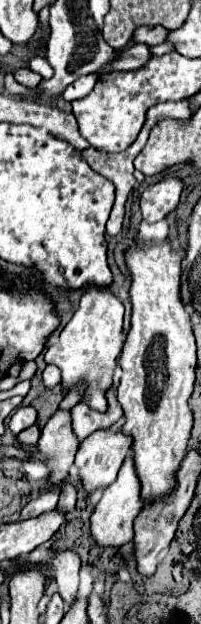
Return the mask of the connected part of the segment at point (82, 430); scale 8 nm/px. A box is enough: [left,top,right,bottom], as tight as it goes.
[72,384,122,442]

